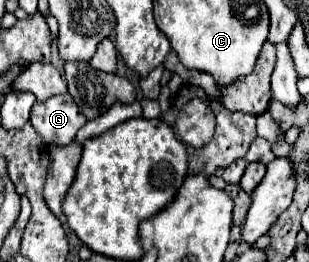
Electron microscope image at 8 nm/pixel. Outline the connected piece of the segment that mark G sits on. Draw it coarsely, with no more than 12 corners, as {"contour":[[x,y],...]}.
{"contour":[[71,95],[31,109],[45,143],[69,145],[87,123]]}

